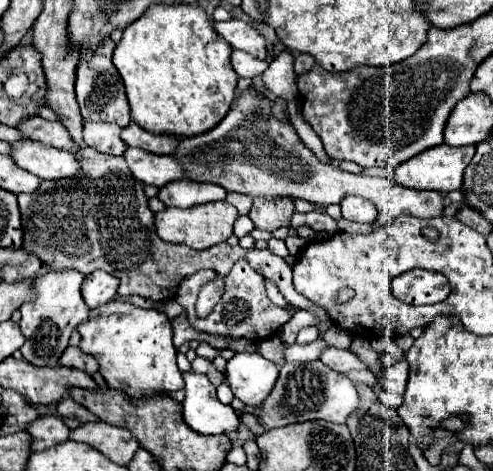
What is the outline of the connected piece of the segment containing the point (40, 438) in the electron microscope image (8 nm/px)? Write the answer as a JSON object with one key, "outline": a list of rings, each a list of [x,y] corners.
{"outline":[[[45,415],[45,417],[29,423],[27,431],[33,437],[31,451],[43,451],[43,449],[49,449],[49,447],[69,439],[69,427],[63,423],[61,417],[55,417],[55,415]]]}

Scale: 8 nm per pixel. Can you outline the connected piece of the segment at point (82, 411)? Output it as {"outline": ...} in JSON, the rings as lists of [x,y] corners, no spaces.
{"outline":[[[65,397],[65,399],[61,399],[57,405],[55,405],[55,409],[57,409],[57,413],[61,415],[61,417],[71,417],[71,419],[79,419],[81,423],[89,423],[89,421],[97,421],[97,417],[91,413],[91,411],[87,411],[85,407],[81,407],[79,403],[75,403],[71,397]]]}

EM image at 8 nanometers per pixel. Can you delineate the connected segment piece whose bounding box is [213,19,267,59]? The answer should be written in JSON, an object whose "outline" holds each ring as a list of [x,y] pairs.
{"outline":[[[231,19],[231,21],[223,21],[223,23],[213,23],[213,29],[233,49],[245,51],[245,53],[249,53],[249,55],[253,55],[257,59],[267,57],[265,37],[253,25],[249,25],[245,21],[239,21],[239,19]]]}

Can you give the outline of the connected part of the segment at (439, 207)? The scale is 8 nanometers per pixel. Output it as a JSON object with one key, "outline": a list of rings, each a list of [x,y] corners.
{"outline":[[[243,91],[239,103],[225,115],[225,119],[201,135],[181,139],[177,159],[183,163],[187,175],[199,183],[215,183],[227,191],[265,197],[293,197],[319,205],[341,203],[347,195],[361,195],[377,205],[377,221],[382,226],[399,215],[419,219],[443,217],[443,197],[437,191],[413,191],[397,185],[385,177],[369,177],[341,171],[337,165],[323,165],[311,149],[307,149],[291,123],[281,123],[271,117],[271,99]]]}

